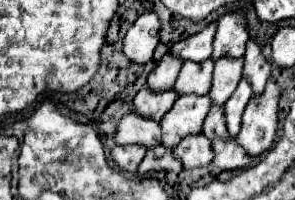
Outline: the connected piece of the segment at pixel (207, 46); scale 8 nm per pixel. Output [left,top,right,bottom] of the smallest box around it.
[171,24,215,62]

